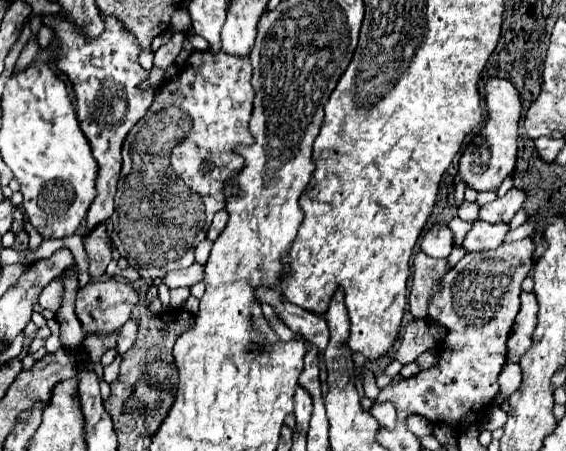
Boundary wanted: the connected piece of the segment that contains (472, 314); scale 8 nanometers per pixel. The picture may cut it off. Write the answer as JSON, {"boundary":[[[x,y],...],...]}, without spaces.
{"boundary":[[[521,239],[493,251],[469,253],[449,269],[429,299],[429,319],[445,329],[439,363],[415,377],[387,385],[377,401],[393,401],[397,395],[399,411],[419,411],[429,421],[443,421],[457,431],[467,427],[469,419],[477,419],[499,393],[497,377],[507,363],[507,339],[519,311],[521,281],[533,267],[533,251],[533,241]]]}

